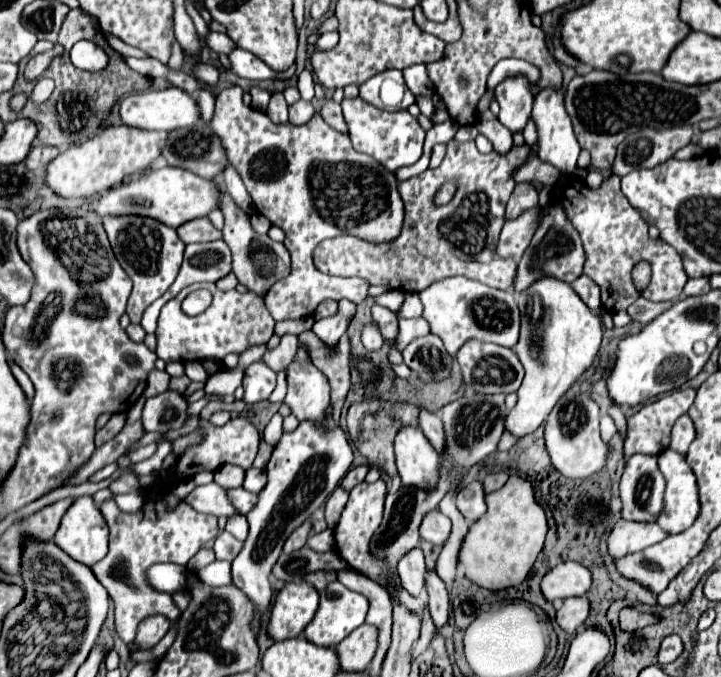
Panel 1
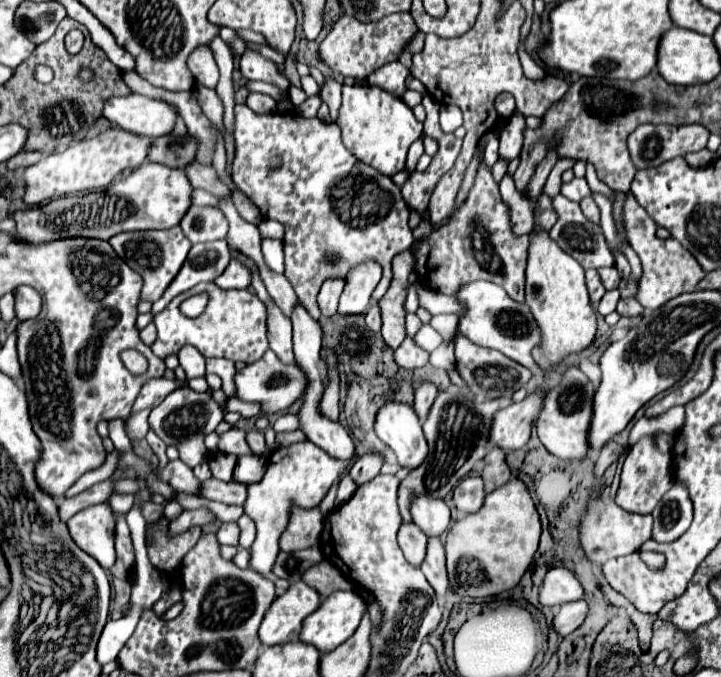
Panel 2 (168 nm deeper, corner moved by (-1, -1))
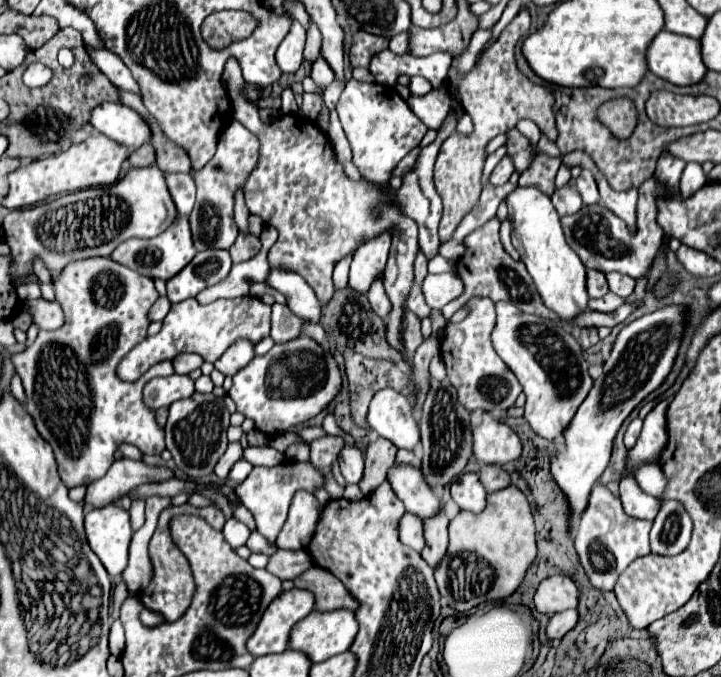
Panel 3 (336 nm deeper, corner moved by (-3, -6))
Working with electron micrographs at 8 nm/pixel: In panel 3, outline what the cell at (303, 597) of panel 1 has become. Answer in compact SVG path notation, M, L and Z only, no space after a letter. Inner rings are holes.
M307 590L281 592L265 610L253 636L247 640L247 650L257 658L287 650L291 628L313 610L315 598Z

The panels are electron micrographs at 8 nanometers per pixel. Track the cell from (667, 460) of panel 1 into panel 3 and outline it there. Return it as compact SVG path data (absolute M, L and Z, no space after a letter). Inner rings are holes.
M661 502L651 528L651 552L659 556L681 554L691 540L691 526L691 518L679 502Z

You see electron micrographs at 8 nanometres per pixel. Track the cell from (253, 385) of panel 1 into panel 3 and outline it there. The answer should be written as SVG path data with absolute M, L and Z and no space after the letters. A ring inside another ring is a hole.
M297 336L285 344L275 344L265 356L255 356L247 366L243 366L233 376L233 386L227 392L237 404L237 412L245 414L255 422L255 428L267 436L275 436L275 432L293 430L307 420L321 414L341 392L341 372L335 356L319 342L309 336Z

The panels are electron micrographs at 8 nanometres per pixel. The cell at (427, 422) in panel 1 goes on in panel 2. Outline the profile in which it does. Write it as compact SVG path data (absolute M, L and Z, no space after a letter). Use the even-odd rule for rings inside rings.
M419 383L419 385L415 385L413 409L417 411L421 421L425 421L425 417L429 415L429 409L433 407L435 397L437 397L437 387L433 383Z

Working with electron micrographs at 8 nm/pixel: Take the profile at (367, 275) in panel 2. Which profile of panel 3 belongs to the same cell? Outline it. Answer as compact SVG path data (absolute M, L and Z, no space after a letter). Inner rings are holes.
M379 234L379 238L371 238L371 242L363 242L353 256L349 270L349 286L359 292L367 292L375 274L385 268L387 254L391 248L391 234Z

